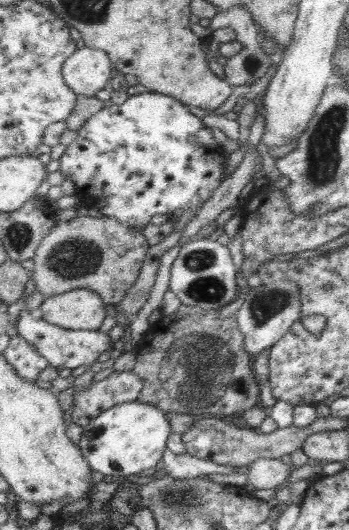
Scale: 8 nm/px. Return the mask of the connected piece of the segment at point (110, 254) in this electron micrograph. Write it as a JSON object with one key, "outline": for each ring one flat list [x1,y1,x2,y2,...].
{"outline":[[76,216,69,221,57,222,51,232,39,242,35,258,32,258,34,269,29,272,29,280,35,281,36,290,46,297,61,295,77,288,97,292,106,307,110,304,115,306,117,325,124,329,121,338,125,344,132,338,130,320,121,316,119,303,137,281,149,247,141,230,124,226,112,217]]}

